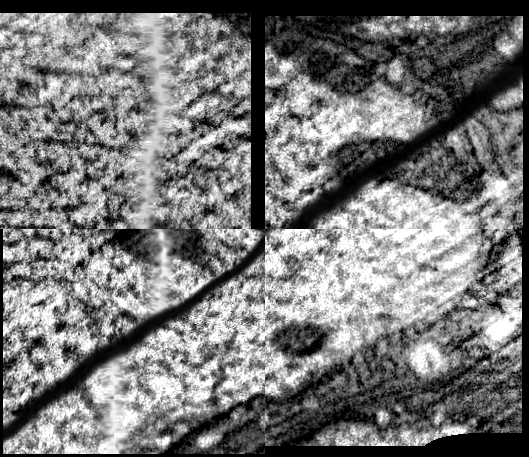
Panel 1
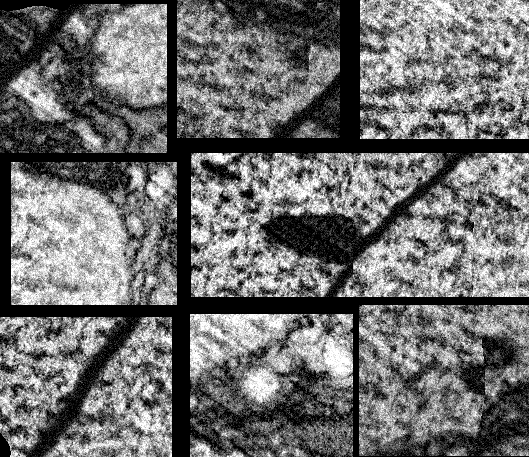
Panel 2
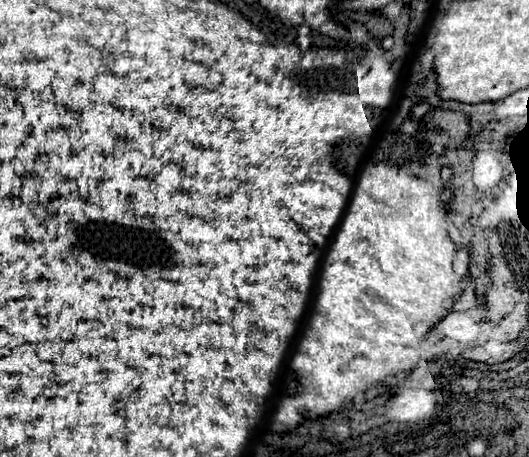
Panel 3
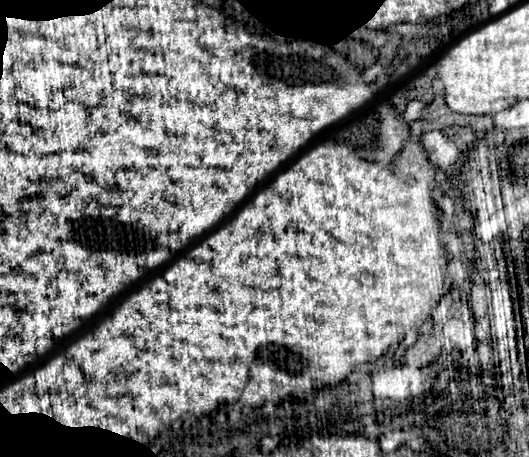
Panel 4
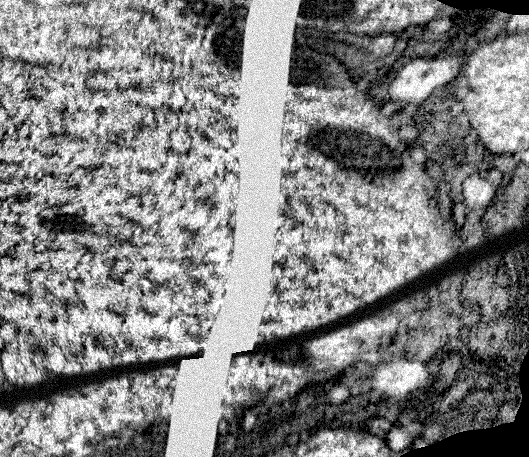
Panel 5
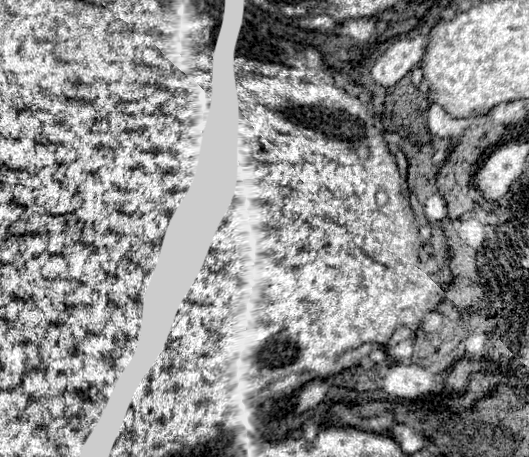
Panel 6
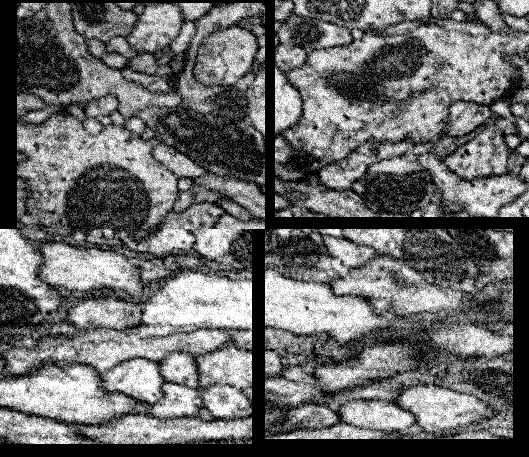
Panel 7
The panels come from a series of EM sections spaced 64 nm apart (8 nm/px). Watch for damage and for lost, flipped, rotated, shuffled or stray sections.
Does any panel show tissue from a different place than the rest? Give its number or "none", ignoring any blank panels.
7

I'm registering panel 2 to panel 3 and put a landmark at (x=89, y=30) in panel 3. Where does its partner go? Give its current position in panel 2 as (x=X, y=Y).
(x=438, y=32)

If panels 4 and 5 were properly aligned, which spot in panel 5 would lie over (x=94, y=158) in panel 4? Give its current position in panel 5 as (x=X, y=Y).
(x=75, y=161)

